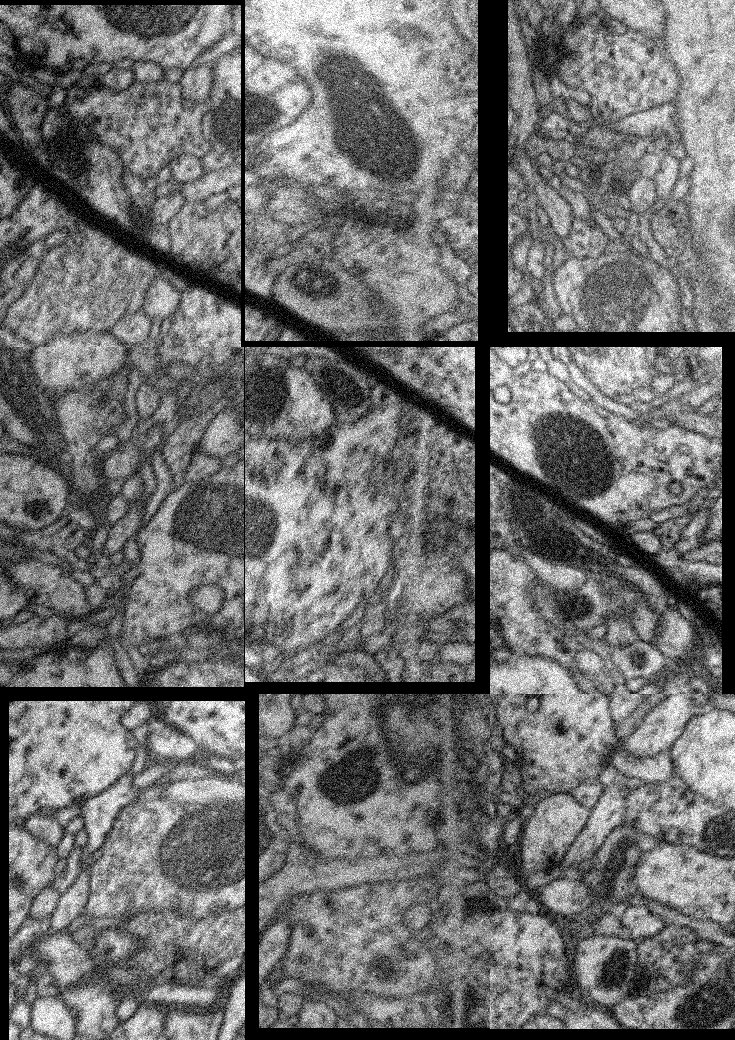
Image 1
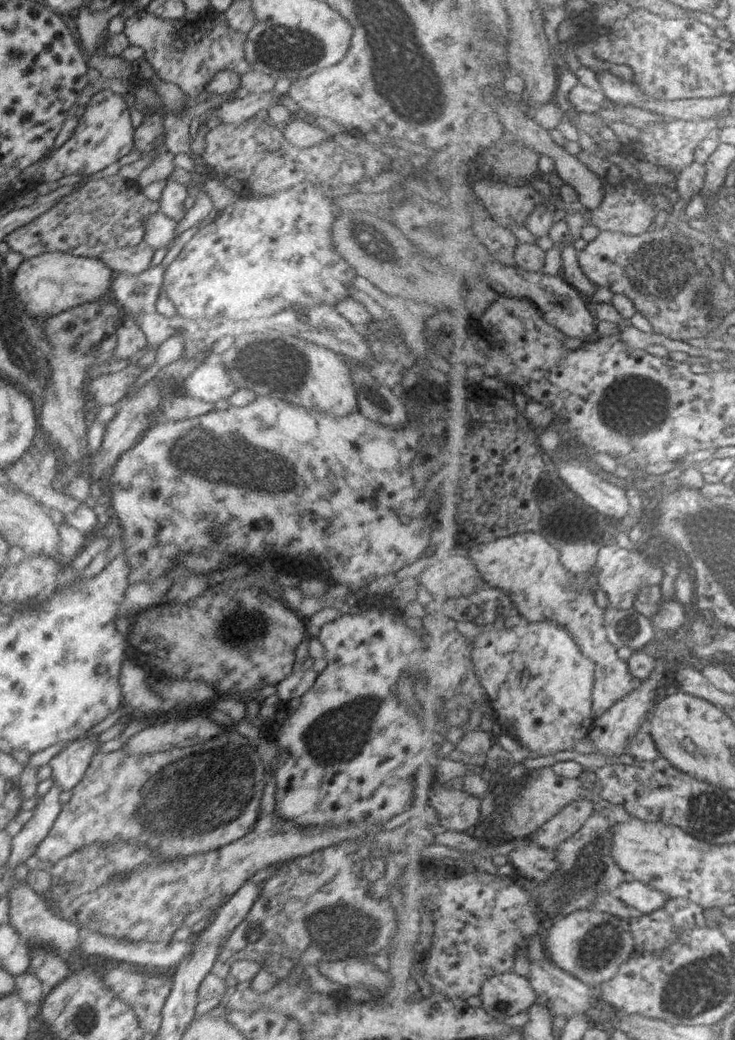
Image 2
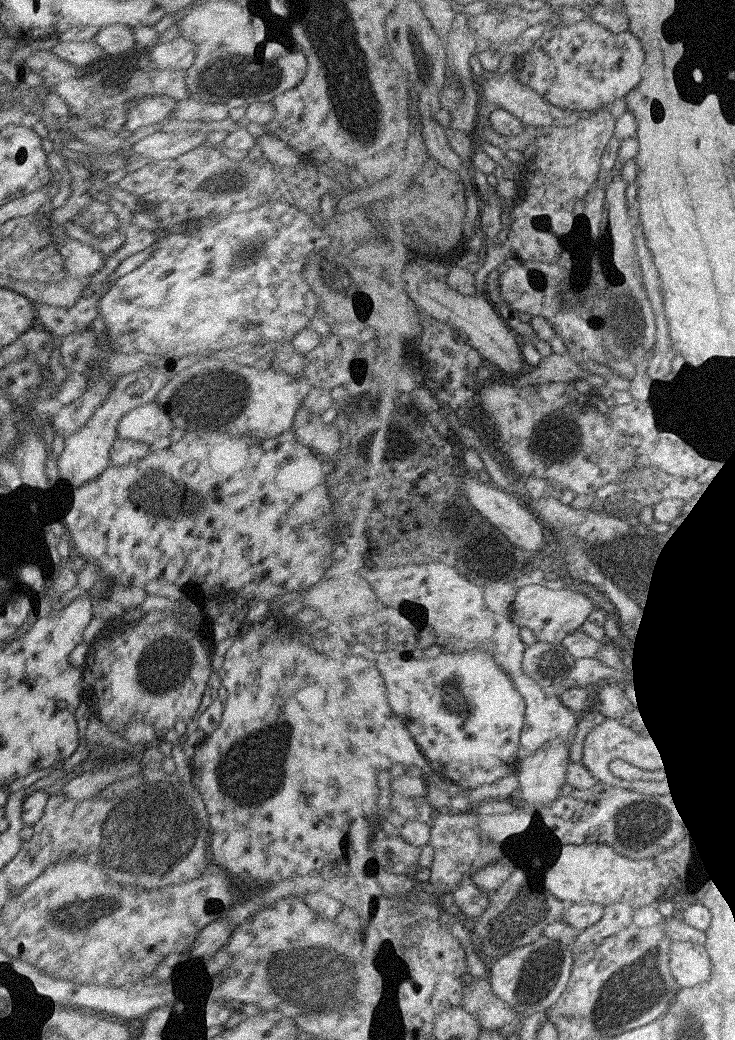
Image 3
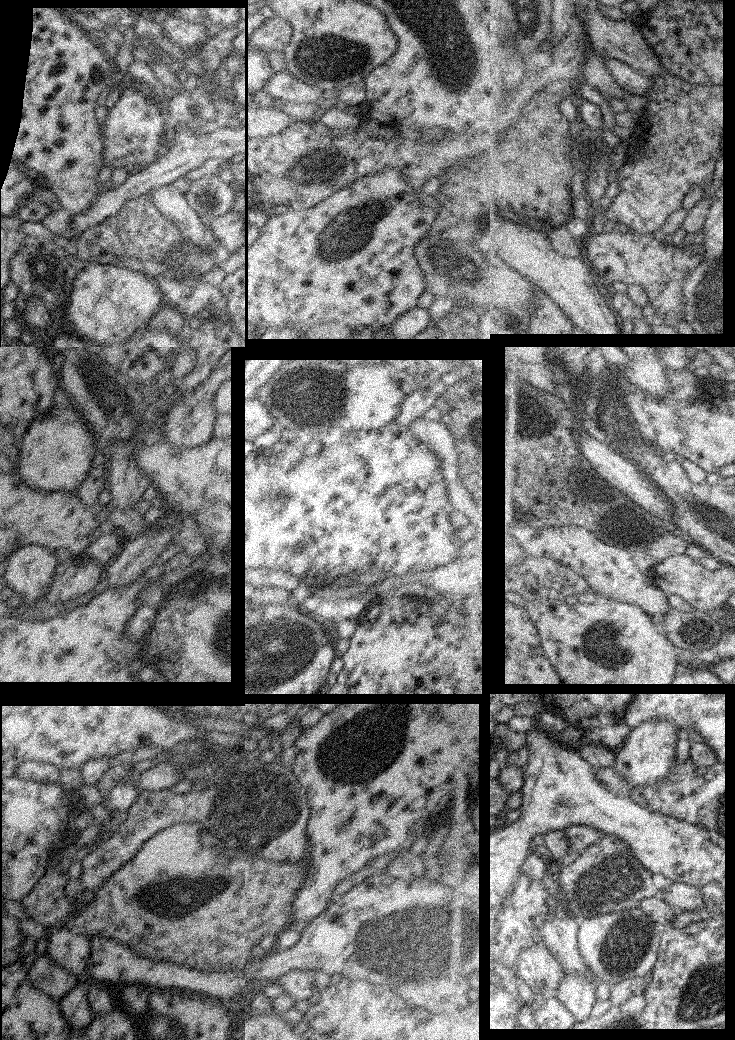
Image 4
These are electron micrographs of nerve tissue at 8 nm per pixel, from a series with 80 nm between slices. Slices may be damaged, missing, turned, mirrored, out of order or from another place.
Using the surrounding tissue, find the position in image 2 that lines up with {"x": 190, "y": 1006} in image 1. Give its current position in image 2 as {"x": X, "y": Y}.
{"x": 141, "y": 958}

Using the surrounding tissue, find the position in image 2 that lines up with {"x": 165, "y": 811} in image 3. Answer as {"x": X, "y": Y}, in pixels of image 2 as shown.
{"x": 225, "y": 772}

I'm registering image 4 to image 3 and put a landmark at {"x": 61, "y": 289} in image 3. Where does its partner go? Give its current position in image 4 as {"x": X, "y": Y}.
{"x": 189, "y": 272}

